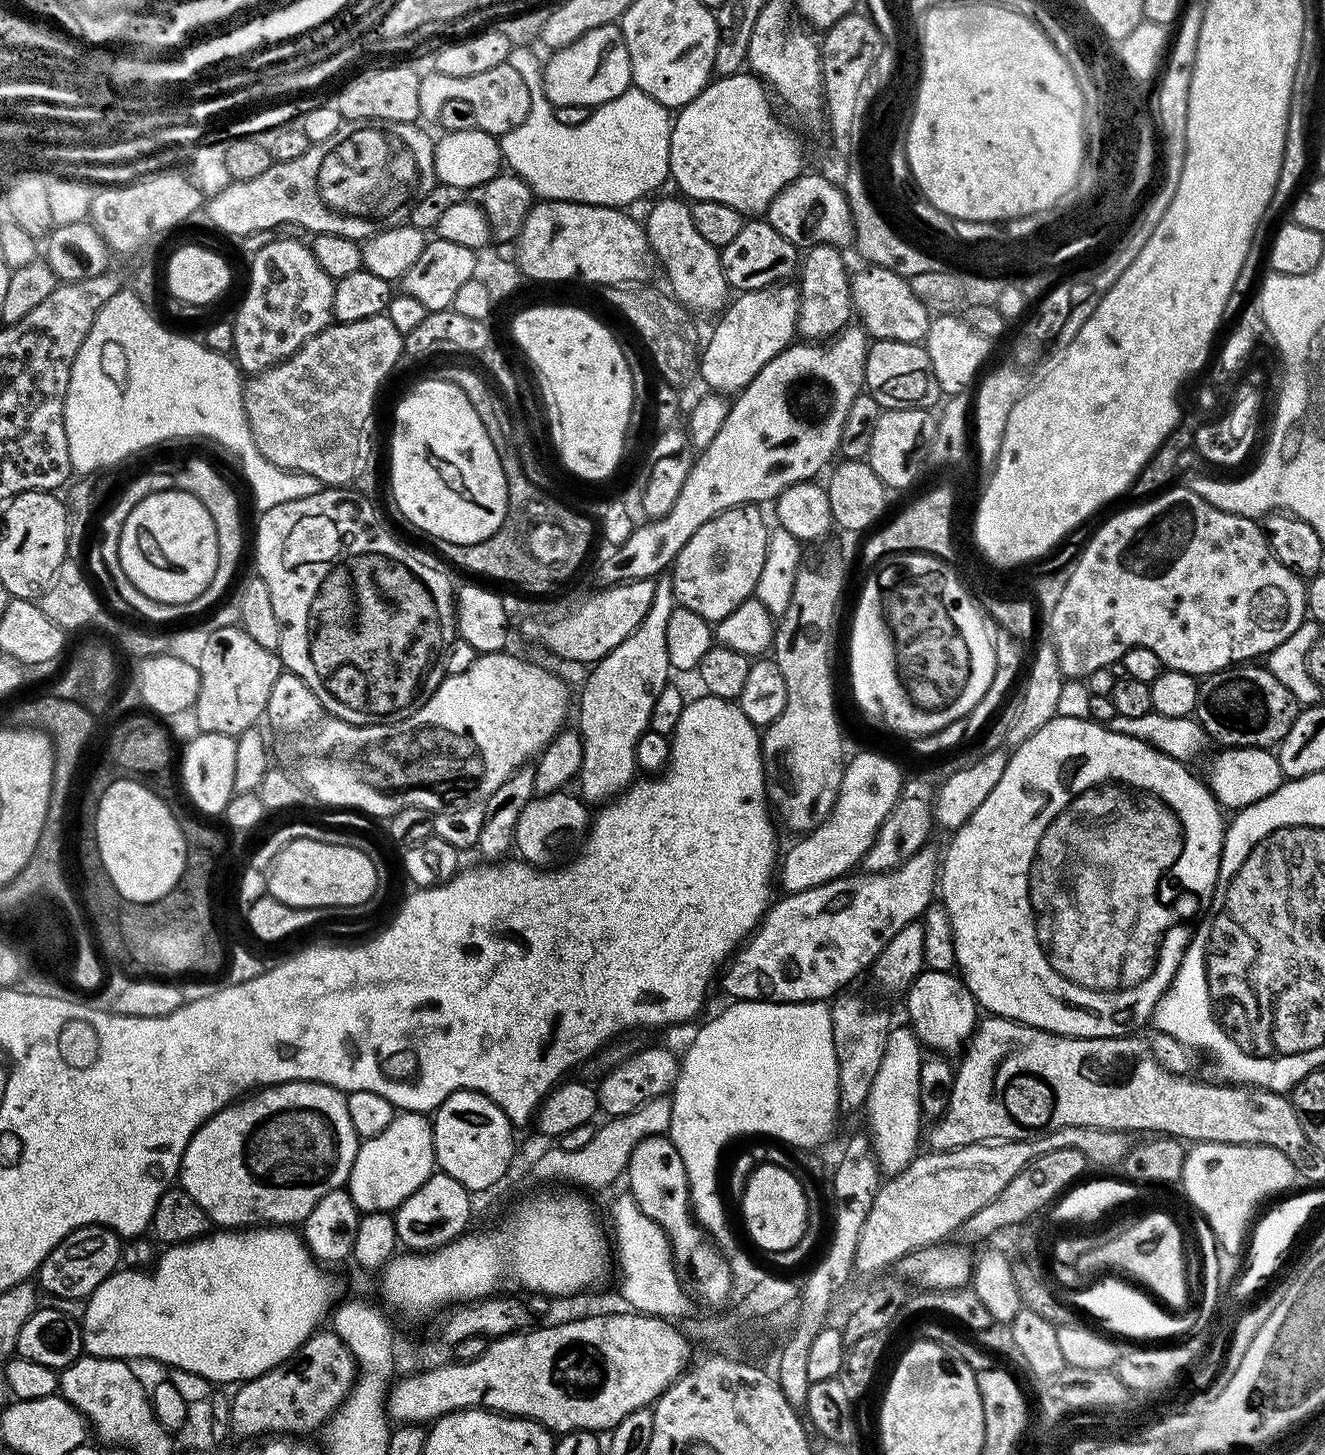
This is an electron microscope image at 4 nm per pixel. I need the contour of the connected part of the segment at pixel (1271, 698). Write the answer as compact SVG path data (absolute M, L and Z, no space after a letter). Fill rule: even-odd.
M1248 662L1243 666L1223 668L1222 671L1212 672L1199 681L1200 689L1194 716L1207 735L1213 741L1216 739L1220 746L1272 750L1284 741L1286 734L1290 734L1290 726L1294 726L1298 711L1294 694L1274 674L1268 672L1267 667L1255 668L1256 666L1255 663Z

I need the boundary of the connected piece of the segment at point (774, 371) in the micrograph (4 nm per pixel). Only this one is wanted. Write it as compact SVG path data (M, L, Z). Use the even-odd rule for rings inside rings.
M849 326L827 342L793 342L777 356L770 358L770 362L766 362L766 366L762 366L755 378L731 401L718 434L714 434L714 442L710 442L710 446L706 446L695 457L689 476L683 483L674 506L670 507L670 512L665 516L649 519L644 522L646 524L637 523L626 542L613 547L610 552L612 556L601 562L599 583L607 586L623 584L625 580L650 580L659 577L671 569L676 555L682 550L682 546L686 546L686 542L690 542L694 530L698 530L698 526L702 526L710 518L727 508L736 508L739 504L760 506L763 505L763 500L775 501L782 490L819 477L816 475L833 463L832 455L836 456L840 447L847 411L865 387L864 367L869 343L870 337L863 327ZM804 380L813 380L820 384L816 400L803 396ZM792 404L808 408L804 412L805 420L803 414L796 412Z

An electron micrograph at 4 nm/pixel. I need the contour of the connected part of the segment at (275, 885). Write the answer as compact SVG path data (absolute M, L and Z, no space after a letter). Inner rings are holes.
M295 840L272 860L266 877L267 895L295 908L353 908L367 904L378 881L374 862L354 846L334 846L330 842Z

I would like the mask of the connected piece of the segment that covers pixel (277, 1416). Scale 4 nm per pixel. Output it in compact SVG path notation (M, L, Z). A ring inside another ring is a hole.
M317 1330L312 1333L301 1348L278 1366L266 1370L266 1374L245 1380L231 1393L231 1431L240 1436L256 1438L308 1438L312 1431L323 1429L348 1396L356 1380L356 1362L342 1338L331 1330Z

